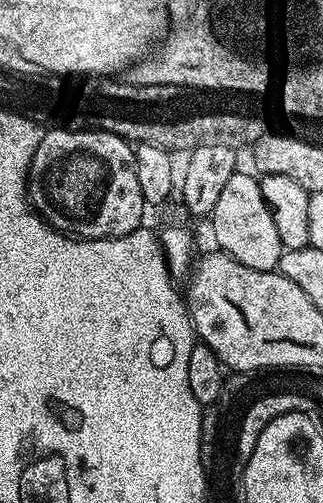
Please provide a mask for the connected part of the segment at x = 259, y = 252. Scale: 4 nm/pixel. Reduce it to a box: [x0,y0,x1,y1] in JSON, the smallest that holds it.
[210,171,284,272]

